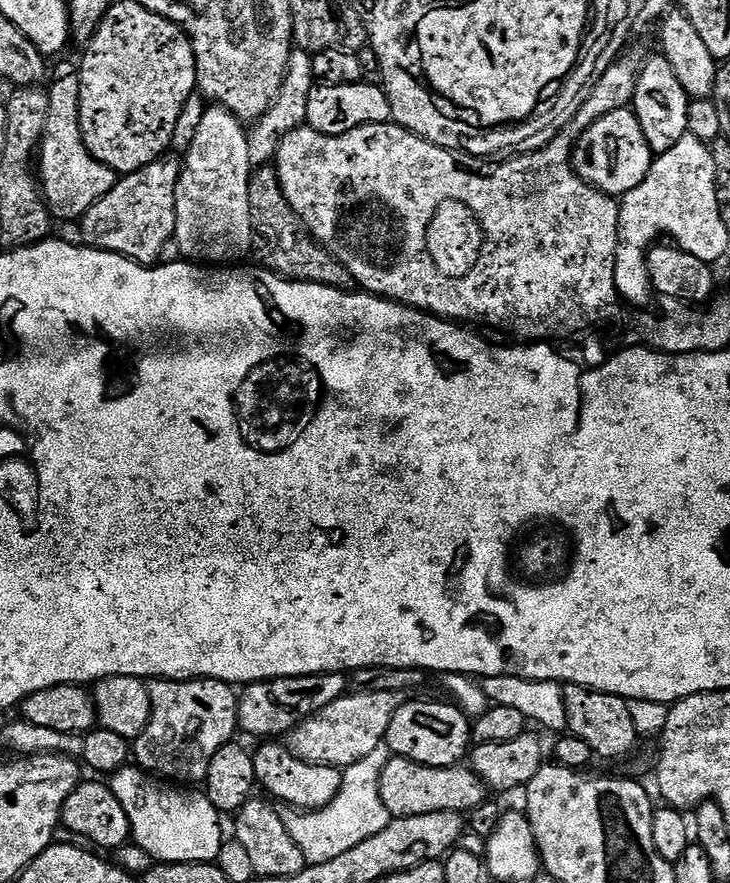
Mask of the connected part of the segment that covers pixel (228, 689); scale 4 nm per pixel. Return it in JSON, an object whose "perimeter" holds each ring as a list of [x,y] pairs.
{"perimeter":[[[161,680],[151,681],[148,689],[152,713],[146,730],[134,741],[134,760],[144,771],[172,782],[208,779],[208,763],[222,745],[237,735],[238,692],[222,680]]]}

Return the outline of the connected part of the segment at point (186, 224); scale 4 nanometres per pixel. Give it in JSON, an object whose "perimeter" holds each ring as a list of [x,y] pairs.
{"perimeter":[[[209,105],[203,114],[194,140],[184,154],[178,187],[175,191],[175,232],[181,257],[192,262],[228,264],[252,250],[254,228],[250,212],[249,184],[254,170],[250,162],[248,132],[243,121],[228,108]]]}

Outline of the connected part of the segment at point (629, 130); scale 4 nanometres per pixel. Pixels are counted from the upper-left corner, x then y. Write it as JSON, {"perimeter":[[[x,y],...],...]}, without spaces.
{"perimeter":[[[631,107],[619,108],[595,120],[580,135],[572,149],[572,166],[587,184],[613,198],[623,198],[634,186],[646,178],[654,159],[652,148],[642,134],[635,111]]]}

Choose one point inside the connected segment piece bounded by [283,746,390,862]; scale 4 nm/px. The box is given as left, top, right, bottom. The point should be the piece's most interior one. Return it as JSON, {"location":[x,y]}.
{"location":[357,812]}

